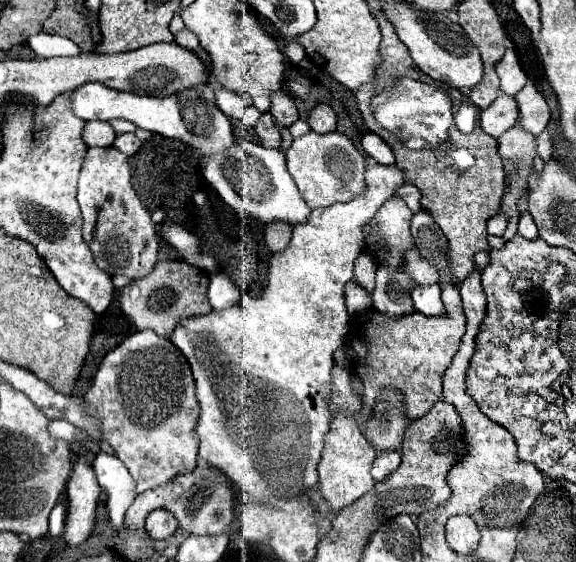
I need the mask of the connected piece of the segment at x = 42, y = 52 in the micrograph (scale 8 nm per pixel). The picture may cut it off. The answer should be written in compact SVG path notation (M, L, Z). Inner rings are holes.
M38 32L28 38L28 46L34 50L38 58L54 58L54 56L78 56L80 48L64 38L64 36L52 36L46 32Z

